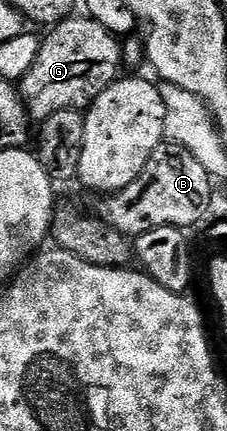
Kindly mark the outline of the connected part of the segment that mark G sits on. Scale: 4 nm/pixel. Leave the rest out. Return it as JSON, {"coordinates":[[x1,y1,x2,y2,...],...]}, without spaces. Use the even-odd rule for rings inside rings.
{"coordinates":[[88,16,77,17,65,18,41,38,39,56,35,56,31,72,21,78,21,99,34,123,45,122,55,112,88,111,93,101,122,73,123,46,118,35,107,32,107,28,95,24]]}

